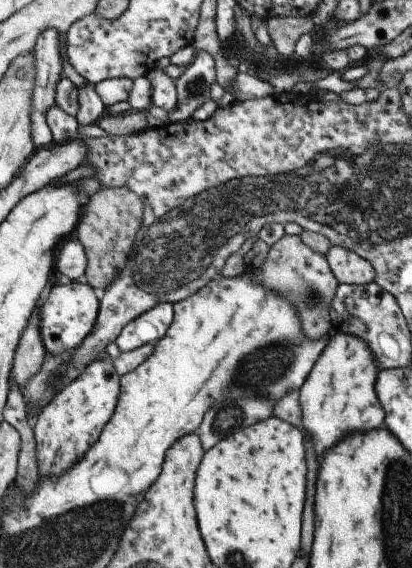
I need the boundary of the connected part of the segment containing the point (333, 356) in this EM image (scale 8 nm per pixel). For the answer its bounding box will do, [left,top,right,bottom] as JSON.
[299,333,384,455]

